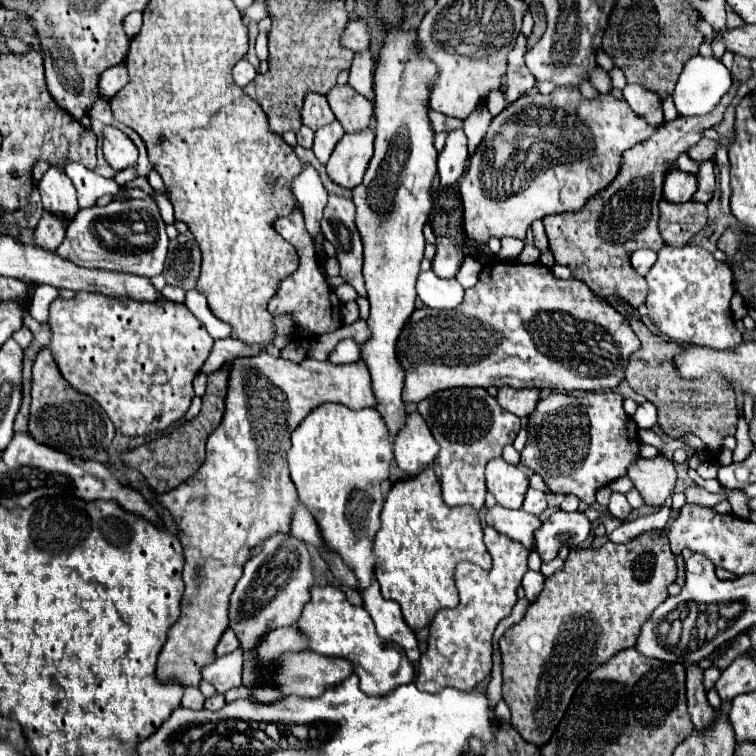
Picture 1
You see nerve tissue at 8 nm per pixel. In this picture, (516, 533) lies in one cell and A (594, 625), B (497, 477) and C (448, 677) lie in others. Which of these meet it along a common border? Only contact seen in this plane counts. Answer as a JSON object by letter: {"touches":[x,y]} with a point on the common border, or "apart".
{"A":"apart","B":{"touches":[508,508]},"C":{"touches":[508,536]}}

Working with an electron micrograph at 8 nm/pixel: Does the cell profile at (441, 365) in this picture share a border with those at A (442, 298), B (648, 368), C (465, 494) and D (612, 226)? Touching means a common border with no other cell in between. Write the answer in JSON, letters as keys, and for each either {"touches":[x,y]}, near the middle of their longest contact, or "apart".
{"A":{"touches":[446,309]},"B":{"touches":[637,350]},"C":{"touches":[450,388]},"D":{"touches":[590,289]}}

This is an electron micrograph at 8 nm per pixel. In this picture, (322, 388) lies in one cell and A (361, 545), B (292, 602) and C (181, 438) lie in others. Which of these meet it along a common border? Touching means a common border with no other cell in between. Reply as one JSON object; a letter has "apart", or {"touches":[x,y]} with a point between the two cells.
{"A":{"touches":[300,423]},"B":{"touches":[233,590]},"C":{"touches":[208,436]}}

